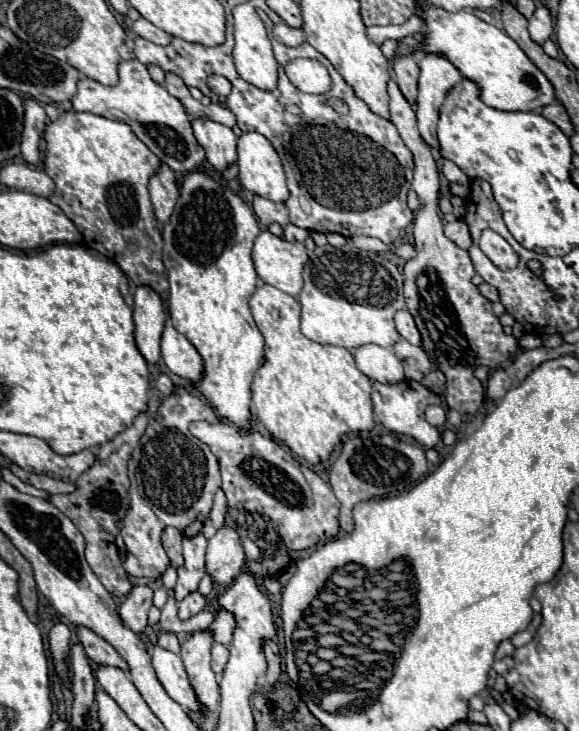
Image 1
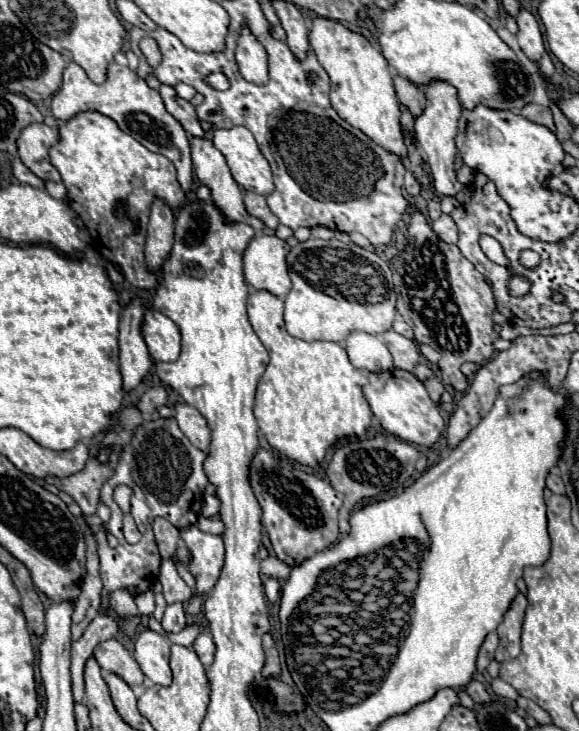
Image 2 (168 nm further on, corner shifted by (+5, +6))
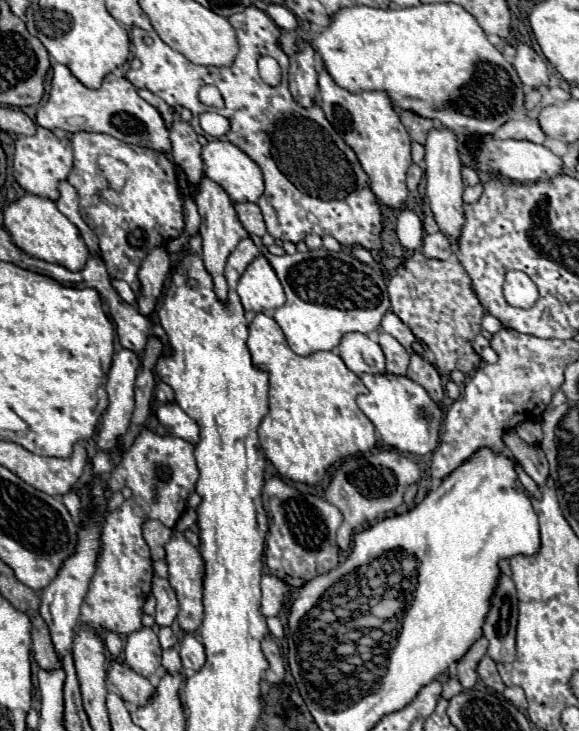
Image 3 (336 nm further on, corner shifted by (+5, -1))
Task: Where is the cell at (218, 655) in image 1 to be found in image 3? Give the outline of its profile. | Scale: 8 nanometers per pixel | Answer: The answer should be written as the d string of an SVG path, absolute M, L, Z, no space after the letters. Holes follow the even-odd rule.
M184 634L184 638L180 640L178 644L178 652L180 652L180 660L182 660L182 666L186 670L200 670L204 666L204 646L202 642L194 636L194 634Z

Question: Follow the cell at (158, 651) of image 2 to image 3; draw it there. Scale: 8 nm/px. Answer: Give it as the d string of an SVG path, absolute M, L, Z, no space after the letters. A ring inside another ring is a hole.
M140 628L126 636L124 658L134 672L146 678L152 676L156 670L160 670L160 656L162 656L162 648L152 628Z

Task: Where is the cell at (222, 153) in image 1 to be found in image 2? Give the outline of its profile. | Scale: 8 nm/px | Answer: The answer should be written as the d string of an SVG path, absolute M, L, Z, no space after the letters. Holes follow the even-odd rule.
M190 137L190 147L196 175L204 185L212 189L212 201L224 213L224 217L230 221L244 221L262 233L264 223L252 219L244 209L240 187L232 179L224 155L212 145L212 139Z

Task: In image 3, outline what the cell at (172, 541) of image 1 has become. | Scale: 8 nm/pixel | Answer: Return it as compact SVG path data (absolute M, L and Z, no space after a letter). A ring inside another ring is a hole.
M146 520L142 524L142 532L144 532L144 540L150 546L152 552L152 560L162 560L164 558L164 546L172 536L172 530L166 528L162 522L158 520Z

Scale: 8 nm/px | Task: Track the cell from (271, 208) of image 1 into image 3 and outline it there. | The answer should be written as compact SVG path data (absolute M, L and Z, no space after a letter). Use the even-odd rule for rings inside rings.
M244 202L244 204L234 204L234 210L238 214L240 224L244 226L246 232L256 234L256 236L264 236L266 234L266 226L264 226L264 218L262 212L256 204L252 202Z

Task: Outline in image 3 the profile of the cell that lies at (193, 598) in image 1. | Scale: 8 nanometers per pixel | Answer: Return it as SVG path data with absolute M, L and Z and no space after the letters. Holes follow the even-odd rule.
M160 628L158 630L158 640L160 640L160 646L162 650L168 650L168 648L174 648L178 644L172 628Z

